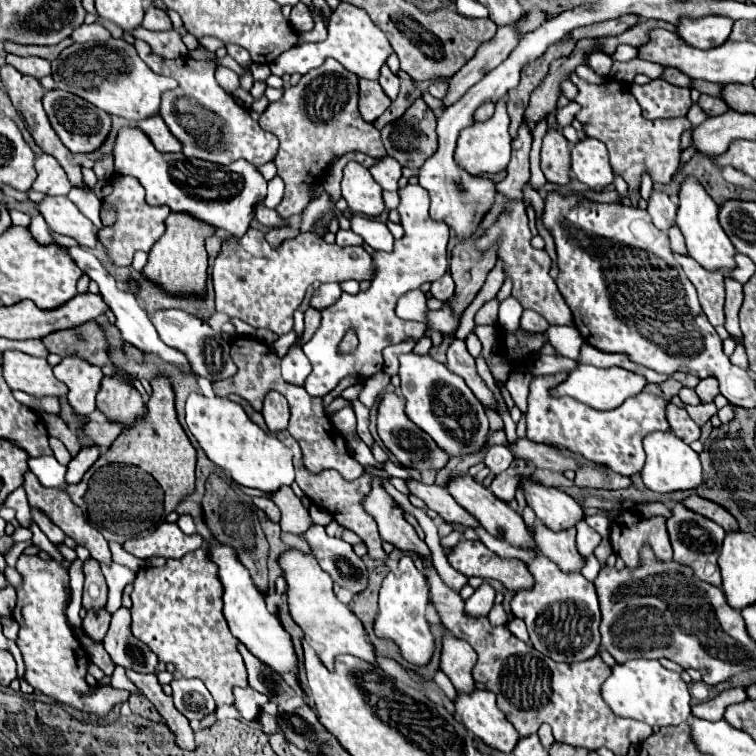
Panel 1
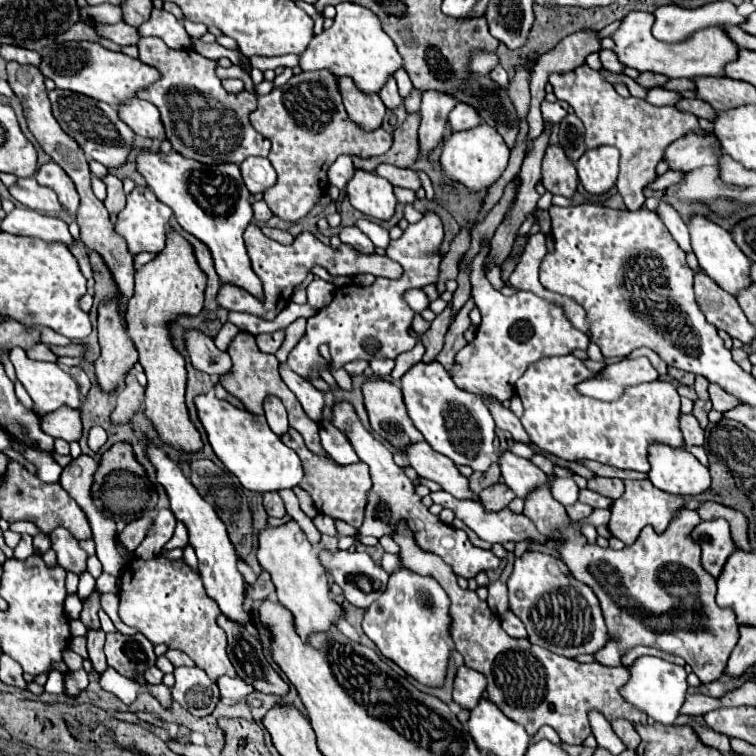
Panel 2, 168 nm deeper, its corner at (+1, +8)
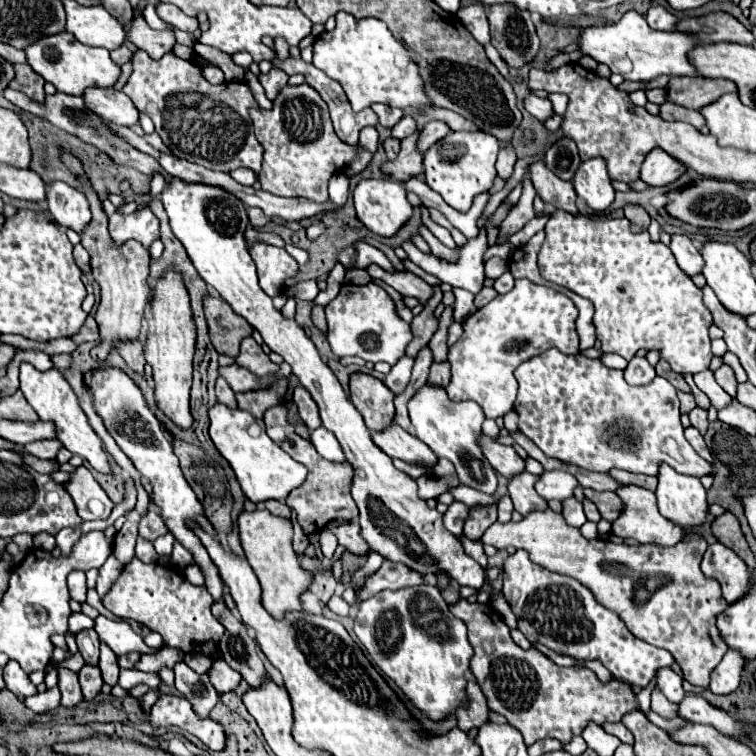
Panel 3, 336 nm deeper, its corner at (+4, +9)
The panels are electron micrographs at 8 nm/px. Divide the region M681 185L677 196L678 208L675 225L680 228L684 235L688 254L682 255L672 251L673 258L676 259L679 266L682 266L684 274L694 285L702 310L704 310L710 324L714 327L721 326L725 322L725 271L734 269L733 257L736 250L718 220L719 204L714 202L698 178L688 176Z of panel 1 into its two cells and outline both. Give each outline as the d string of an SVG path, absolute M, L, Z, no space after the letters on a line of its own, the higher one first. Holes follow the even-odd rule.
M696 176L686 177L681 185L677 196L678 208L675 225L684 235L689 256L694 257L694 260L701 264L703 269L723 269L724 271L734 269L733 257L736 250L718 220L719 204L714 202Z
M673 251L672 254L679 266L682 266L688 280L694 285L702 310L710 324L714 327L724 325L726 272L723 269L703 269L702 265L689 254L682 255Z

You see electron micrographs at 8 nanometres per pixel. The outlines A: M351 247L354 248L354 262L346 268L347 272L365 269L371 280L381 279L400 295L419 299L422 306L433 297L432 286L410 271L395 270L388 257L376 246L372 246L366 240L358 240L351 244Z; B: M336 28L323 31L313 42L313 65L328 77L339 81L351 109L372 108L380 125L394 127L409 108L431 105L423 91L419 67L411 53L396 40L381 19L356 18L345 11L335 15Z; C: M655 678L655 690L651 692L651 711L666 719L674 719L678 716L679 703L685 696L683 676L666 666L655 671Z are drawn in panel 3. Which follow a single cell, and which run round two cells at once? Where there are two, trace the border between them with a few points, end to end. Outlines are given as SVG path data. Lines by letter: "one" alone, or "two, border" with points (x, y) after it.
A: two, border (366, 269), (371, 263), (377, 264), (388, 271), (394, 269)
B: two, border (371, 107), (374, 103), (383, 103), (398, 107), (405, 112)
C: two, border (655, 689), (657, 688), (669, 700), (678, 704)

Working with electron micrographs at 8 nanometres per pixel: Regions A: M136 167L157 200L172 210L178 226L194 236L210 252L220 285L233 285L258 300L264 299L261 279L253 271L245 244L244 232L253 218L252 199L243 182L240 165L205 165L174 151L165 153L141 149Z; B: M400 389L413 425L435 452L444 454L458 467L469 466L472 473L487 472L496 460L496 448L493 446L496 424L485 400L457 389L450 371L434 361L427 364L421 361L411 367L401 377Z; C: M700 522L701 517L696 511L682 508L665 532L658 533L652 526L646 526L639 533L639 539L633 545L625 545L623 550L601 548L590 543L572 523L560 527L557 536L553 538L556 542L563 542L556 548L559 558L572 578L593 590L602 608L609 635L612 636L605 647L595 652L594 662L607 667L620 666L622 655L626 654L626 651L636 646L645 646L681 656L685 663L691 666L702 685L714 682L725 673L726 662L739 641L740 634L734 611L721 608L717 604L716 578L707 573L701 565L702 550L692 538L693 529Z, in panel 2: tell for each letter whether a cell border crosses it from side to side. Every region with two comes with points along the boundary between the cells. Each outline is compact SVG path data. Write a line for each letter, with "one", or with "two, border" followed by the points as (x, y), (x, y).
A: one
B: one
C: one

